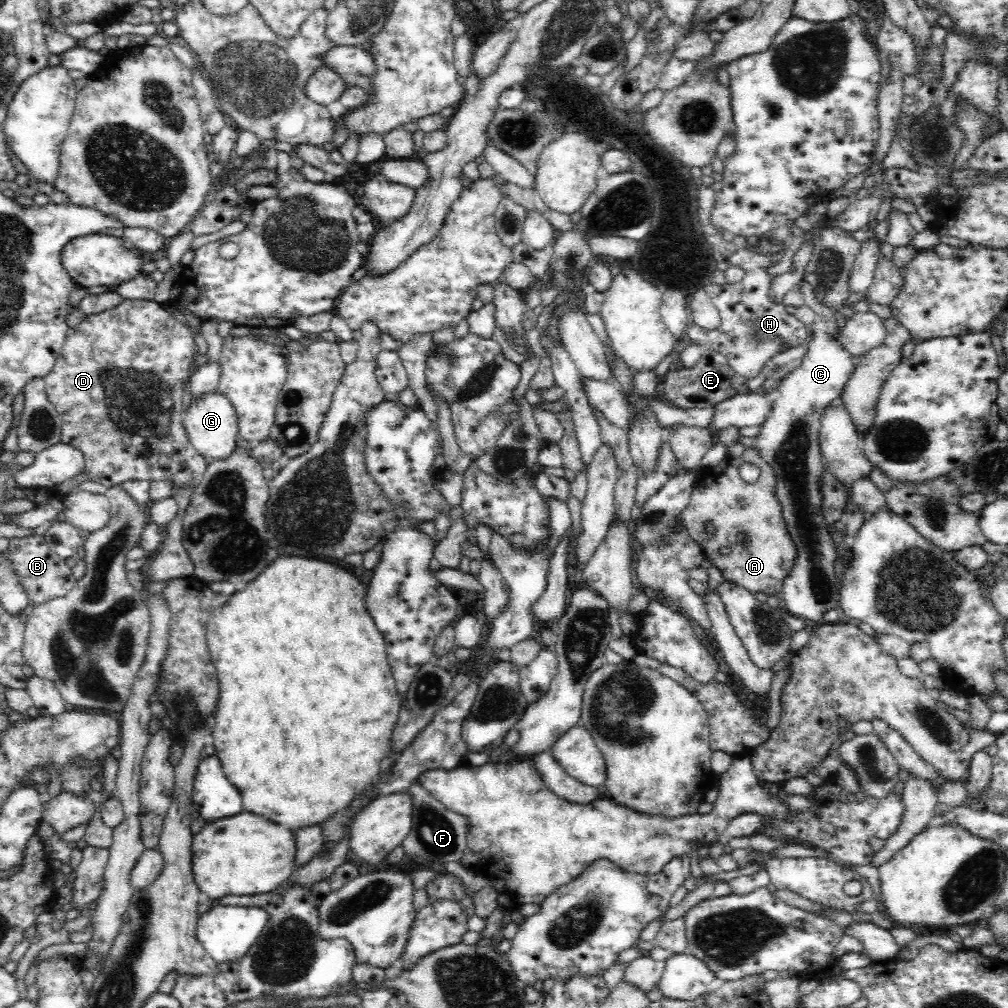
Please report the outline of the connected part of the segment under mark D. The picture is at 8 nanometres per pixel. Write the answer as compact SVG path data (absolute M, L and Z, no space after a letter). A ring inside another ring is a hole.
M124 299L110 310L98 314L85 315L83 321L74 328L67 330L66 343L56 359L52 370L43 378L47 399L54 405L62 419L60 441L66 445L74 446L84 455L85 467L83 472L89 480L102 484L107 489L119 486L130 480L148 480L150 483L157 480L168 480L174 483L174 492L184 489L199 480L206 470L208 460L196 452L194 445L190 443L183 425L182 394L184 387L189 382L194 367L194 357L197 354L197 346L192 331L188 326L172 317L163 305L152 300L128 300Z

